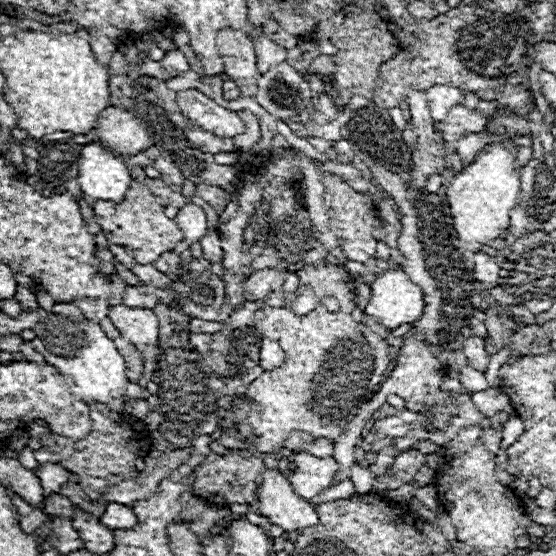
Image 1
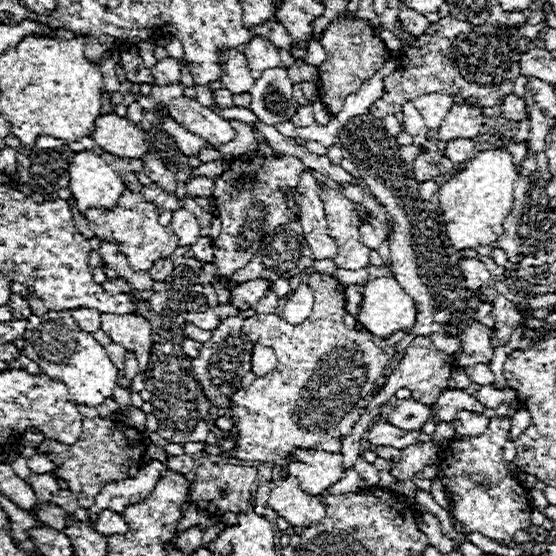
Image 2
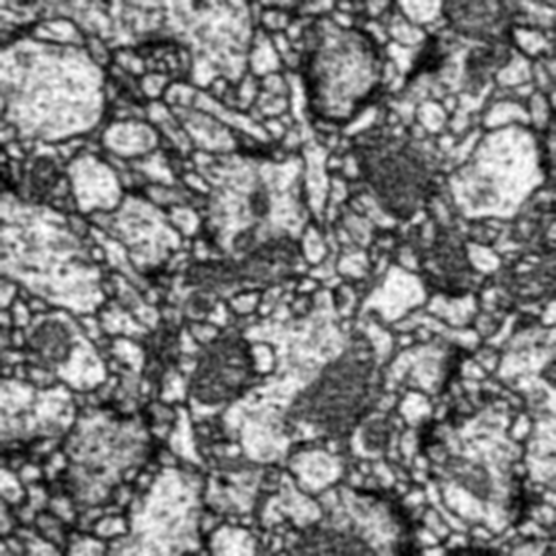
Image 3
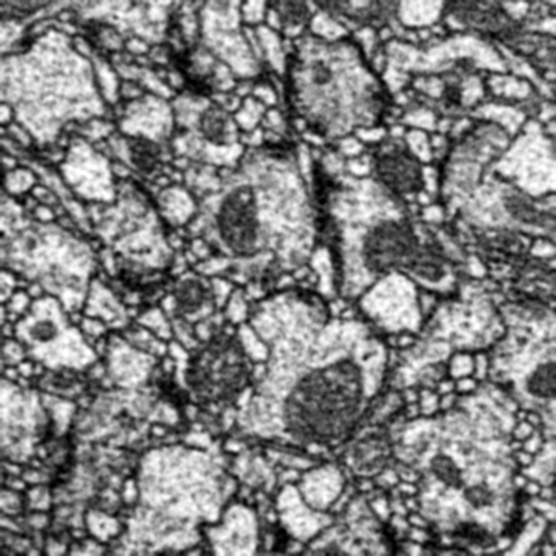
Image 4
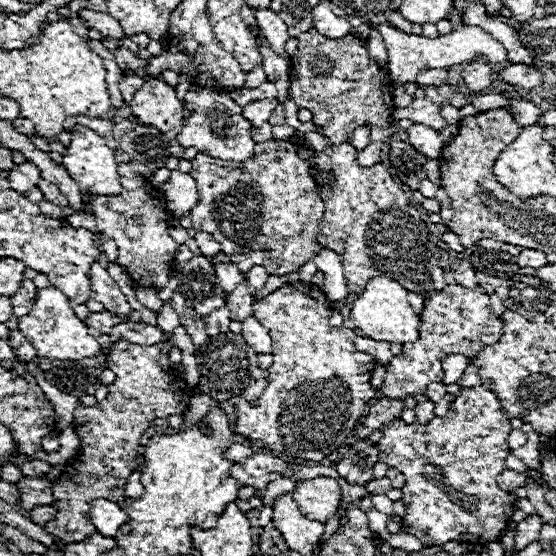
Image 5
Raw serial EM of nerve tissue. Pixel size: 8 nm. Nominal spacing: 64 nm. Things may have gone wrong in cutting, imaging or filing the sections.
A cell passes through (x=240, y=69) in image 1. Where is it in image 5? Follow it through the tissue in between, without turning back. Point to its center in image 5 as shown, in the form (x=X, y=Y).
(x=257, y=113)

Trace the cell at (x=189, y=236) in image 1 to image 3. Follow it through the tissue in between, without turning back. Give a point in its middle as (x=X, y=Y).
(x=184, y=218)

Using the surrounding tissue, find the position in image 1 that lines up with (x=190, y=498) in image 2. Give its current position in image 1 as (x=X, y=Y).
(x=197, y=491)

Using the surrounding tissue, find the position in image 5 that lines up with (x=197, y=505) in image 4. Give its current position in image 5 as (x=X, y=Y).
(x=191, y=512)

